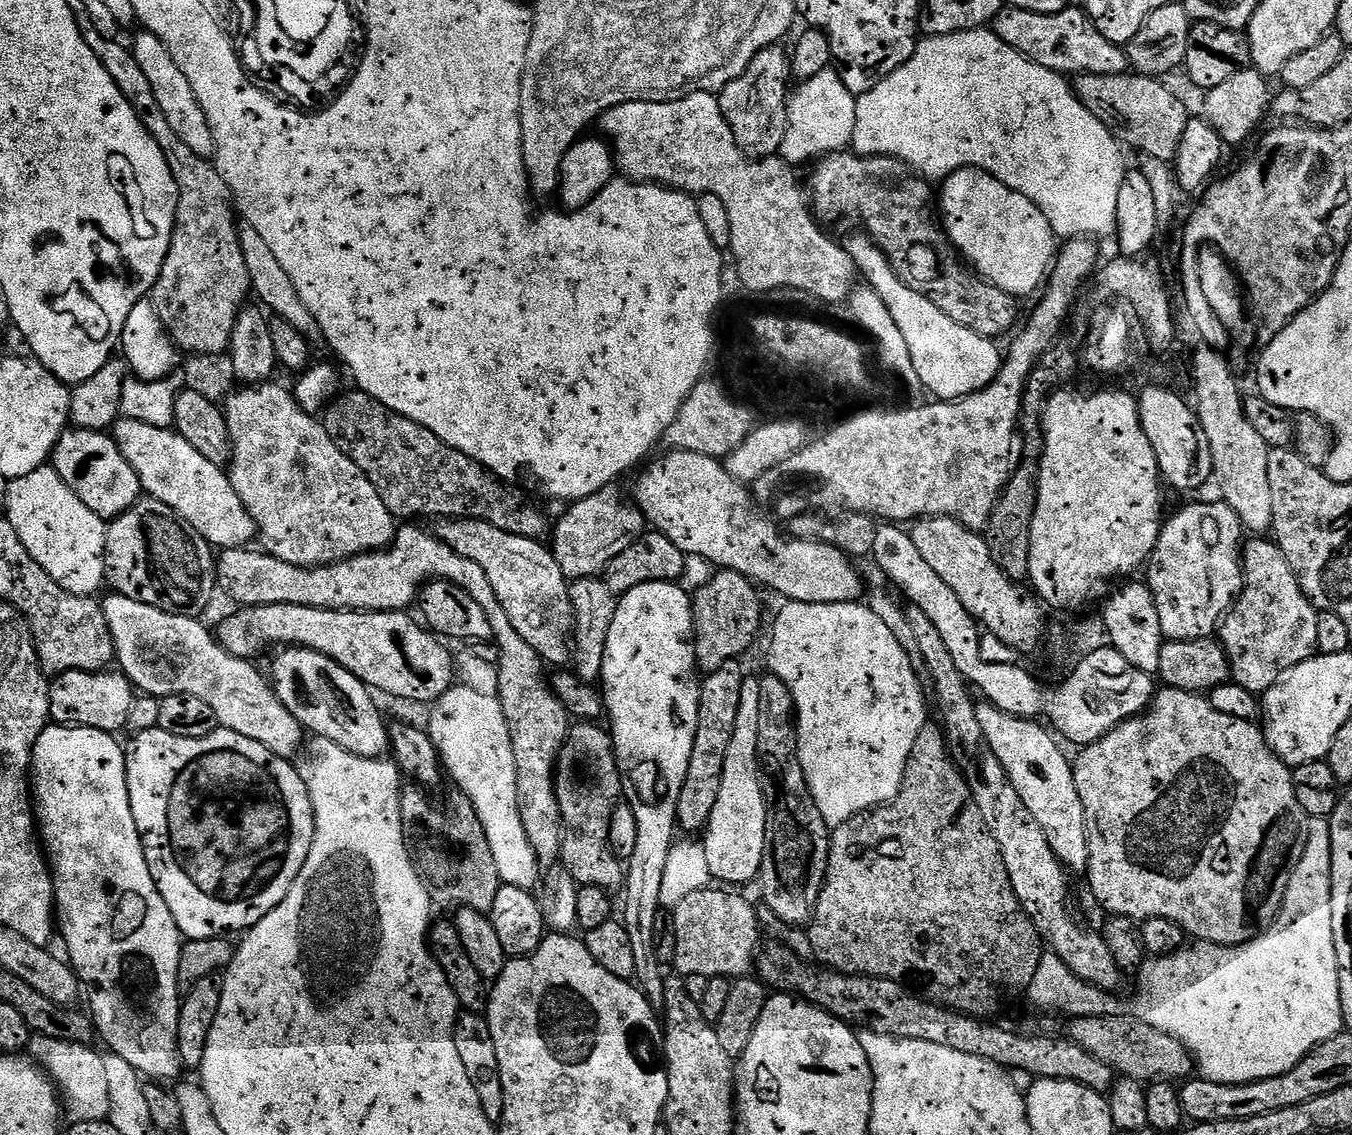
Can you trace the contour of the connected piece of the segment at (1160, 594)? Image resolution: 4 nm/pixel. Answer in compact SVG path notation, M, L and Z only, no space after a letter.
M1188 504L1165 519L1158 542L1154 546L1146 565L1146 583L1152 592L1154 606L1158 610L1158 626L1165 641L1207 640L1217 631L1222 617L1240 599L1244 591L1244 566L1242 563L1242 541L1246 529L1228 504Z

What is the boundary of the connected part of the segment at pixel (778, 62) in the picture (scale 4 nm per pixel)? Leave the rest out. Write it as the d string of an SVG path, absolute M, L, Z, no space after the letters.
M773 46L762 50L746 66L746 70L734 82L730 82L718 94L720 109L738 142L740 149L749 158L776 156L782 146L782 138L786 138L788 125L788 97L790 95L790 60L783 47Z

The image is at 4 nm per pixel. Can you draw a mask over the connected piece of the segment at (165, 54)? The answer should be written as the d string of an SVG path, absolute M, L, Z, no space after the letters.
M143 30L130 43L132 57L138 62L139 68L146 73L146 79L150 81L150 87L154 89L154 99L166 117L166 122L170 122L170 127L174 129L174 134L194 154L205 158L215 157L216 147L214 146L214 134L210 134L210 122L206 122L206 114L202 114L202 106L198 106L198 98L194 98L194 89L190 86L186 74L178 70L178 62L170 58L170 50L162 46L162 38Z

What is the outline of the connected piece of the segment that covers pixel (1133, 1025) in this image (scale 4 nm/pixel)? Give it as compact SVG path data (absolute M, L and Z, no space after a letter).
M1119 1014L1110 1017L1075 1017L1067 1021L1066 1035L1082 1046L1082 1050L1090 1050L1094 1058L1106 1062L1113 1073L1130 1080L1141 1082L1180 1082L1191 1077L1194 1072L1192 1055L1170 1034L1162 1034L1162 1030L1154 1030L1154 1026L1146 1026L1144 1022L1131 1014Z

